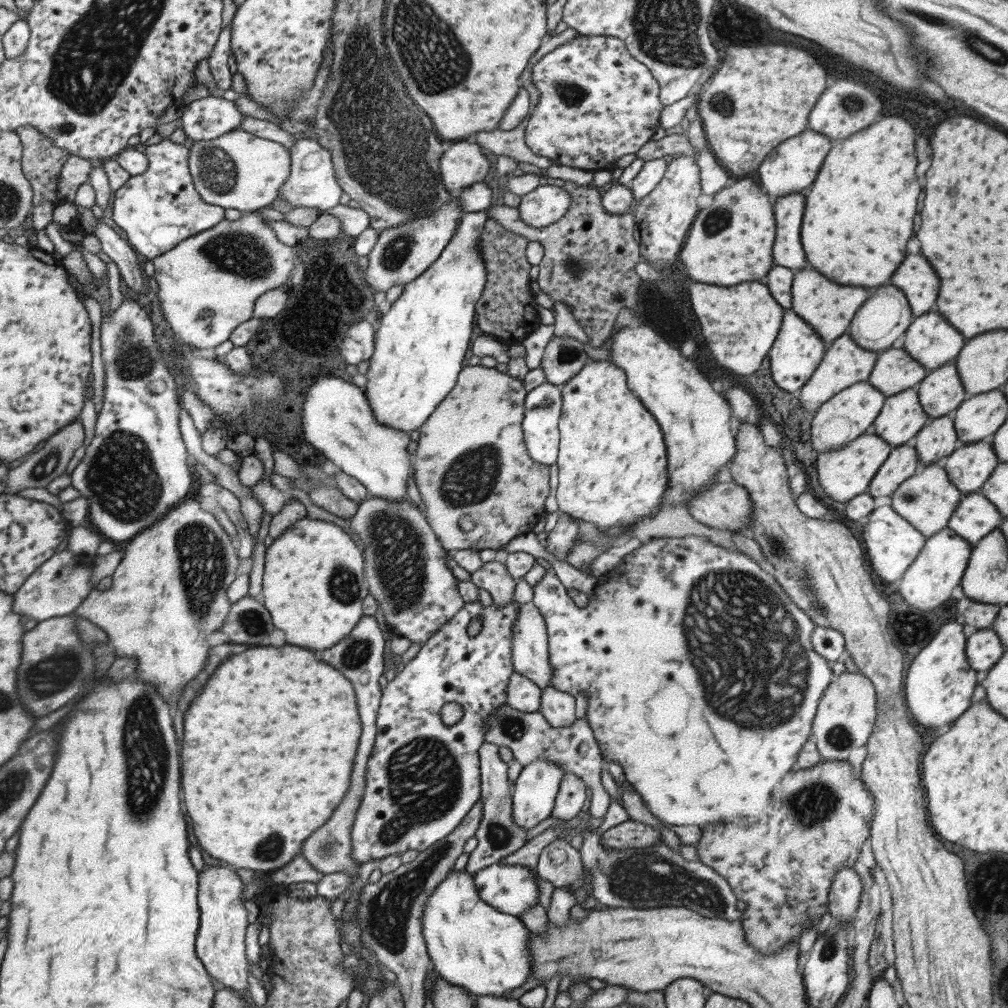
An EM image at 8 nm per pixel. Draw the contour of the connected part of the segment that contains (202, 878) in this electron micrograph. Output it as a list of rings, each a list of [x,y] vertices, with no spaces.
[[[204,865],[203,871],[198,873],[197,885],[197,907],[199,910],[198,929],[194,938],[194,953],[201,961],[204,969],[213,978],[215,982],[223,984],[226,988],[238,992],[240,996],[245,996],[248,991],[247,985],[247,960],[245,959],[245,947],[243,946],[243,937],[245,927],[248,922],[249,908],[245,908],[245,898],[242,898],[243,883],[239,880],[238,874],[235,874],[233,868],[229,865],[220,866]]]

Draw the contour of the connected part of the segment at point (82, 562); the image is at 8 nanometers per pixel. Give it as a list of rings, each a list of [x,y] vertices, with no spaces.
[[[66,549],[54,553],[12,594],[12,611],[20,614],[24,620],[36,621],[73,613],[88,592],[94,588],[93,584],[90,584],[91,565],[89,556],[73,554]]]

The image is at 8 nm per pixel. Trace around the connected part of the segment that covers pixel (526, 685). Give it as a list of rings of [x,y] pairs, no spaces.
[[[513,671],[505,687],[506,705],[522,713],[532,713],[540,705],[540,688],[528,678]]]

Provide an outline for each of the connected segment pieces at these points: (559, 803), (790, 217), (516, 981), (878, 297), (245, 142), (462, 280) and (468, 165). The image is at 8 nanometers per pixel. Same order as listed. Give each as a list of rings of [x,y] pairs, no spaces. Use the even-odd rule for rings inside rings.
[[[572,773],[563,774],[550,816],[562,821],[574,818],[581,810],[585,797],[583,780]]]
[[[792,192],[774,198],[775,242],[773,260],[791,270],[799,270],[805,264],[805,256],[799,244],[799,228],[804,208],[803,192]]]
[[[451,868],[441,879],[441,882],[434,888],[434,891],[429,893],[426,902],[425,910],[423,910],[420,919],[424,945],[426,946],[426,951],[434,972],[441,976],[443,980],[446,980],[446,983],[464,988],[471,996],[489,995],[492,997],[501,997],[507,996],[513,989],[516,989],[517,986],[521,986],[521,984],[525,984],[527,979],[531,978],[532,956],[530,955],[530,950],[528,950],[528,930],[525,928],[525,925],[523,925],[517,917],[504,914],[503,912],[497,912],[495,908],[491,908],[491,906],[485,904],[485,901],[477,896],[473,877],[468,875],[465,869],[455,871]]]
[[[881,286],[869,296],[861,308],[855,312],[850,321],[846,334],[851,340],[861,348],[878,353],[885,349],[897,345],[901,340],[905,330],[914,320],[910,313],[909,304],[903,293],[899,292],[895,286]]]
[[[231,129],[209,140],[193,141],[188,171],[197,194],[207,204],[249,213],[271,204],[289,172],[288,149],[278,142]]]
[[[486,211],[463,213],[454,235],[437,260],[415,280],[404,284],[401,295],[378,321],[371,358],[367,360],[364,395],[374,419],[389,429],[410,435],[416,433],[456,383],[465,352],[469,350],[476,303],[486,281],[486,268],[478,250],[478,236],[487,219]]]
[[[457,142],[445,147],[439,161],[439,170],[443,186],[449,193],[456,194],[482,181],[489,170],[489,161],[477,143]]]

